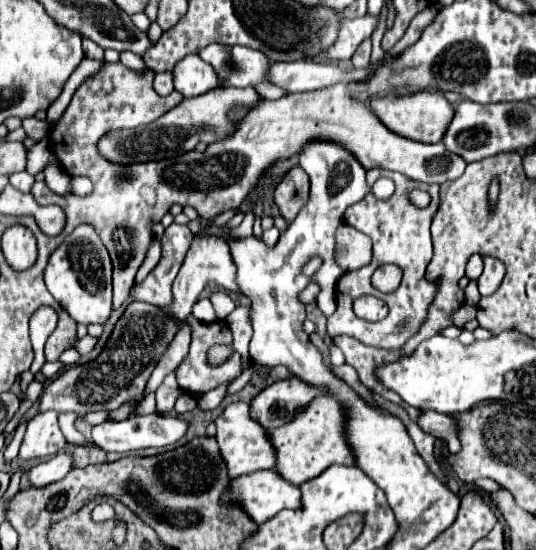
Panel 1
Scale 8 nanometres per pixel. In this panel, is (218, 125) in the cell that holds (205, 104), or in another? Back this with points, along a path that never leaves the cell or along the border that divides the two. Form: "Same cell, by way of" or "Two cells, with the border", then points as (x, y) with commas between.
Same cell, by way of (206, 118)

